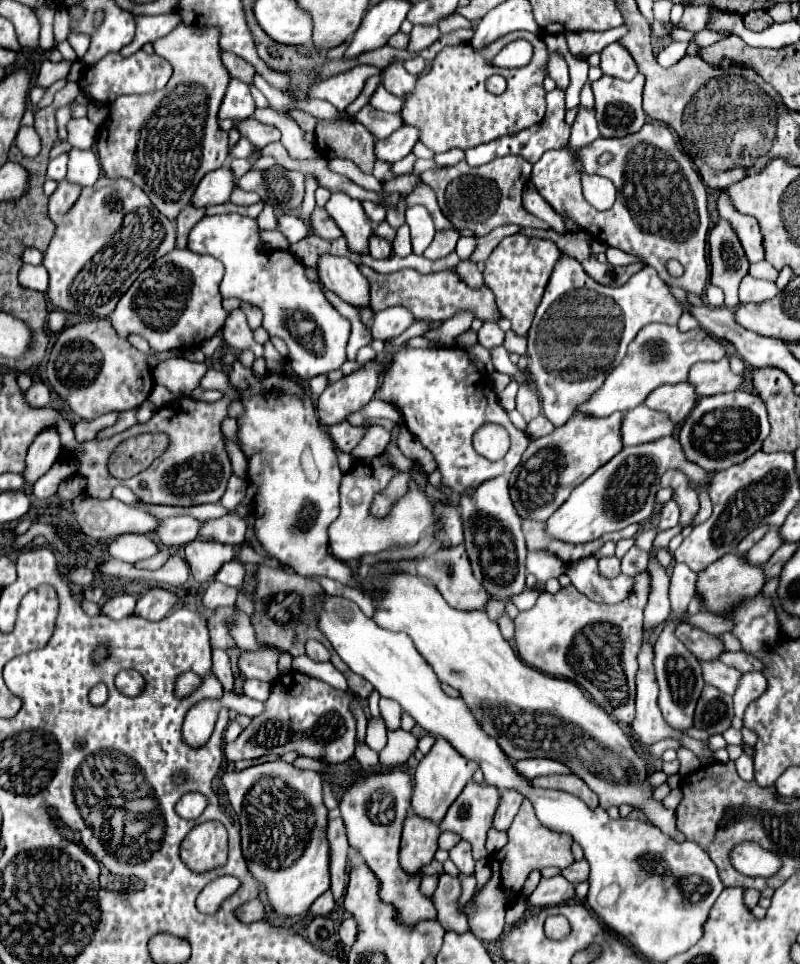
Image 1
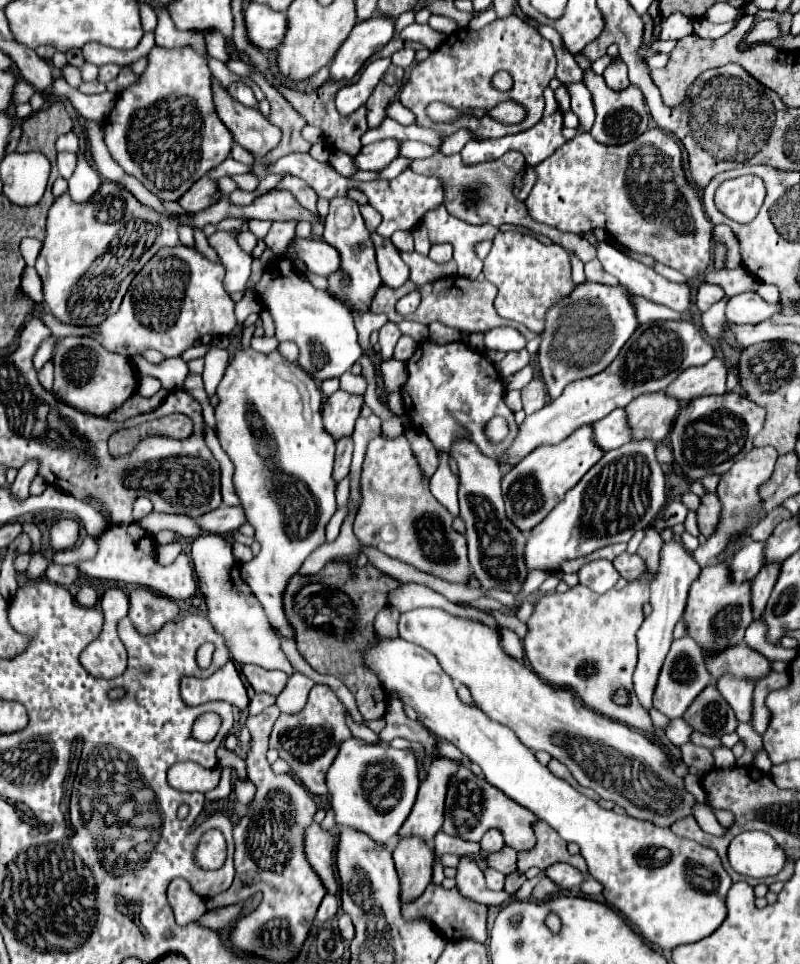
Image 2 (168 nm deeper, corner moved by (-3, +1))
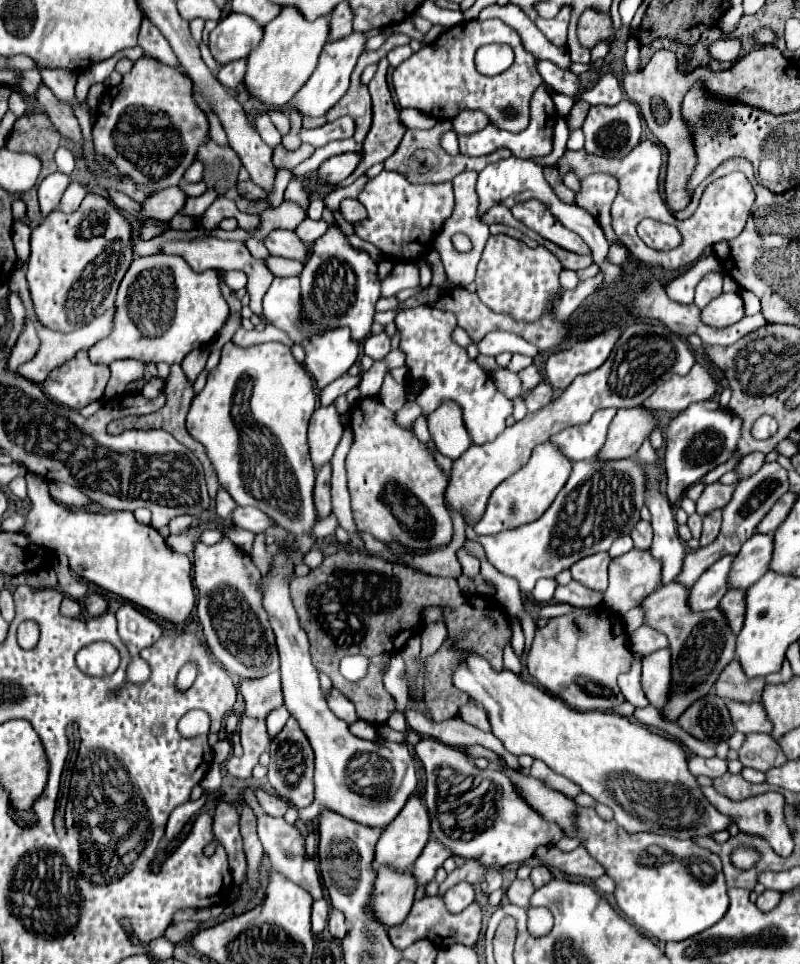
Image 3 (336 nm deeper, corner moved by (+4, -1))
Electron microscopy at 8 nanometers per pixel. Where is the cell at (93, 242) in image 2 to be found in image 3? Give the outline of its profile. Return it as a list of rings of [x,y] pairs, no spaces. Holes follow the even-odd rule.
[[[94,193],[86,195],[76,213],[64,215],[60,209],[56,209],[46,219],[42,219],[42,223],[32,229],[30,257],[26,261],[28,289],[34,303],[36,319],[52,331],[68,333],[88,325],[92,319],[110,309],[114,305],[118,285],[134,259],[130,247],[130,233],[132,227],[128,221],[124,221],[124,215],[116,207],[112,207],[110,201]]]

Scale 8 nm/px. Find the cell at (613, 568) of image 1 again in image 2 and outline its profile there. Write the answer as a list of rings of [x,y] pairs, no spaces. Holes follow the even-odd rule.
[[[621,553],[619,557],[613,559],[613,567],[619,571],[619,575],[627,581],[635,581],[643,569],[645,563],[639,559],[639,555],[629,555],[629,553]]]

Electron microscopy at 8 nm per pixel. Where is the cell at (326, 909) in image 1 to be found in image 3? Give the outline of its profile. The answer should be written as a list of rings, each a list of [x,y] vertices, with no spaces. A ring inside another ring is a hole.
[[[326,899],[314,901],[312,903],[312,933],[314,935],[322,933],[326,923],[328,923],[328,903],[326,903]]]

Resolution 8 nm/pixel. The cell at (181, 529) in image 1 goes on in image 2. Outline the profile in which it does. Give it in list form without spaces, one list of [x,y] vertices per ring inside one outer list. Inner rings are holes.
[[[219,505],[219,509],[213,509],[211,513],[205,513],[203,517],[195,519],[201,533],[227,533],[239,529],[239,525],[245,521],[247,519],[243,507],[229,507],[229,505]]]

